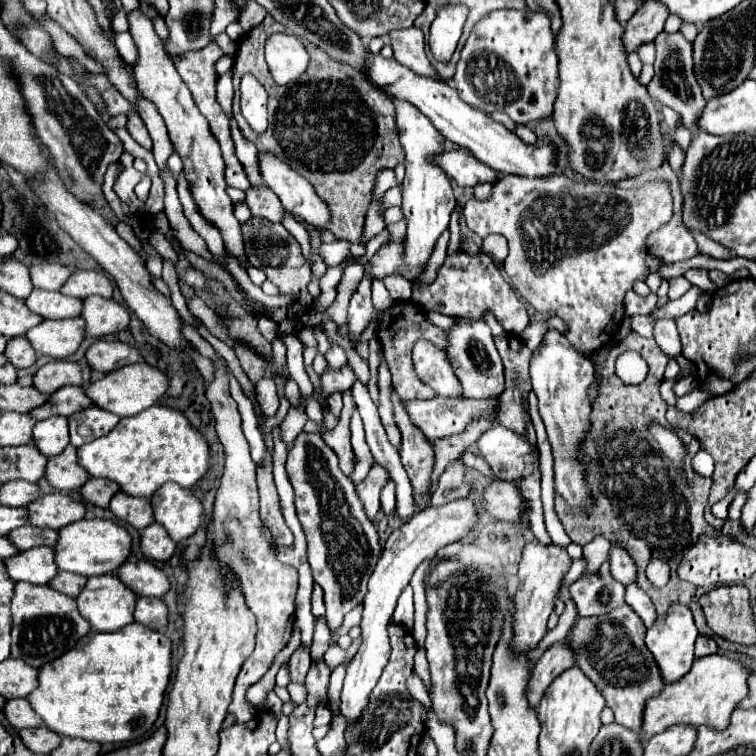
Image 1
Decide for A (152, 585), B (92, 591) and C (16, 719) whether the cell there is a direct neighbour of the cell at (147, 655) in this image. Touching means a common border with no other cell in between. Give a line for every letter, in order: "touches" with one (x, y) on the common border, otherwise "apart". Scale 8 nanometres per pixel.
A: apart
B: touches (114, 631)
C: touches (35, 711)

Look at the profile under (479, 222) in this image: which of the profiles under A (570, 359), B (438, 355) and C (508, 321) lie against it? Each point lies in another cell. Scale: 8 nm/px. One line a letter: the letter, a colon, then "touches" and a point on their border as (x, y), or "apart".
A: touches (574, 346)
B: apart
C: touches (516, 291)

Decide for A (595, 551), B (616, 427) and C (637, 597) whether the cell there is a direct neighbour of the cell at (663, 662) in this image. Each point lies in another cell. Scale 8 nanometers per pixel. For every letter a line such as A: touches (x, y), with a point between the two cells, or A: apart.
A: apart
B: touches (688, 609)
C: touches (653, 623)

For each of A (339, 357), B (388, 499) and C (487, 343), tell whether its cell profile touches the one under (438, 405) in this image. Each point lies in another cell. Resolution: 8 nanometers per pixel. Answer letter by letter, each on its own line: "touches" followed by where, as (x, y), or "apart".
A: apart
B: apart
C: touches (477, 399)

